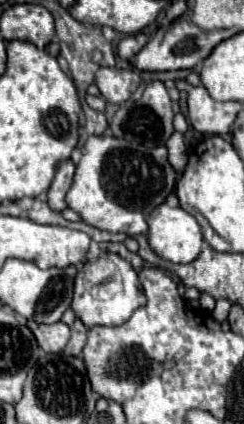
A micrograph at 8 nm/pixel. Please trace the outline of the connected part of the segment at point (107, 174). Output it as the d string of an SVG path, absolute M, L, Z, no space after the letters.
M91 136L83 146L73 186L67 192L67 204L95 228L137 236L147 232L145 216L151 214L157 204L165 202L175 190L175 182L177 172L167 160L165 146L147 148L115 136Z

